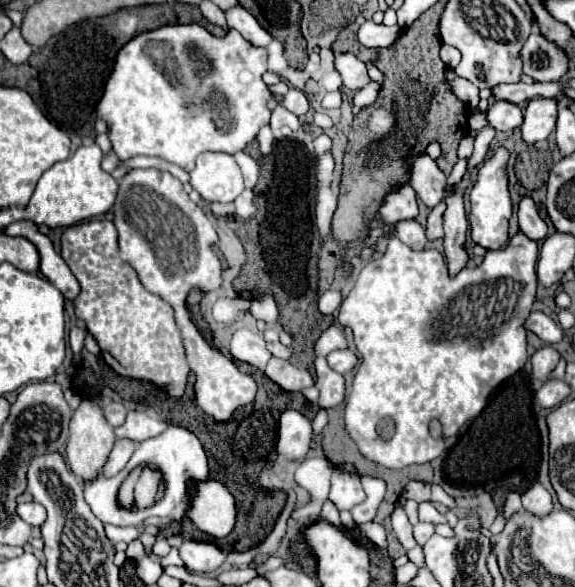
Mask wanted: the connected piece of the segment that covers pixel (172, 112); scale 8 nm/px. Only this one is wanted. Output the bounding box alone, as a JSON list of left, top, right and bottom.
[96,23,282,171]

